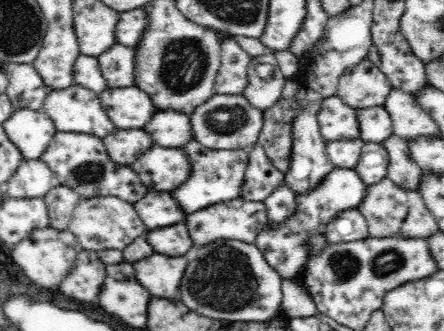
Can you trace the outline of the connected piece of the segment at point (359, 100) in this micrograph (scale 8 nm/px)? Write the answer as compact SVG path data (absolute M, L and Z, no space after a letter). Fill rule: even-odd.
M363 60L343 72L336 95L353 109L367 109L383 106L392 88L373 62Z

